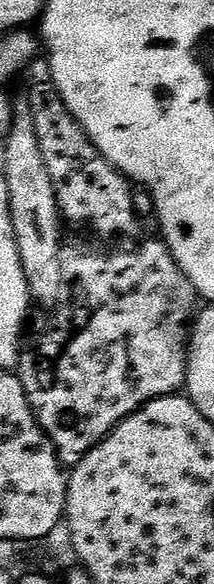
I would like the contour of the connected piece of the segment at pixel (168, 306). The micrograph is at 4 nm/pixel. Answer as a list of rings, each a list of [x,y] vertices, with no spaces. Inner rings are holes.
[[[159,237],[132,251],[70,252],[63,277],[71,300],[64,302],[52,319],[30,324],[21,343],[17,374],[39,428],[54,445],[59,462],[64,468],[73,469],[125,417],[154,399],[184,390],[197,292]]]

